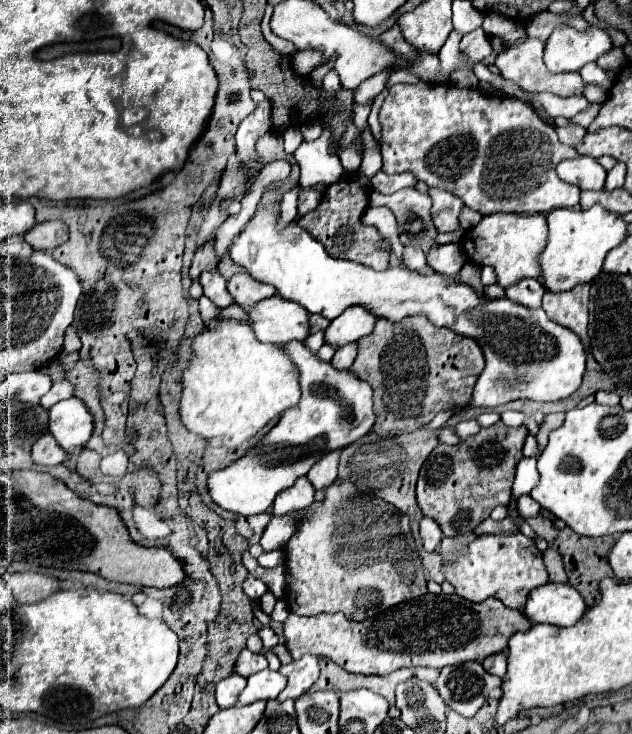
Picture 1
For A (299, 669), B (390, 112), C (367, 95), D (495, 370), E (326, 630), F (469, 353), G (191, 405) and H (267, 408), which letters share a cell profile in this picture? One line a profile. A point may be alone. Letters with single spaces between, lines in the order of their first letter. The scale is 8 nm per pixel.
A
B
C
D
E
F
G H

